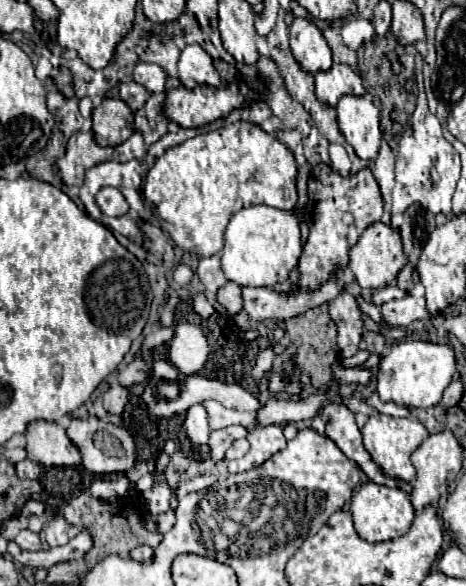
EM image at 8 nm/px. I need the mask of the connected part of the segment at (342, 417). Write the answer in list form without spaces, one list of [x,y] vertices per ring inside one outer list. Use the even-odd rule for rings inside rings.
[[[329,402],[327,406],[321,408],[321,418],[327,426],[325,428],[327,438],[331,438],[337,444],[337,448],[367,474],[367,478],[371,482],[383,484],[383,486],[395,486],[395,488],[401,488],[405,492],[411,492],[411,484],[387,476],[371,460],[369,452],[363,448],[363,438],[361,438],[357,424],[355,424],[355,416],[347,406],[343,406],[339,402]]]

